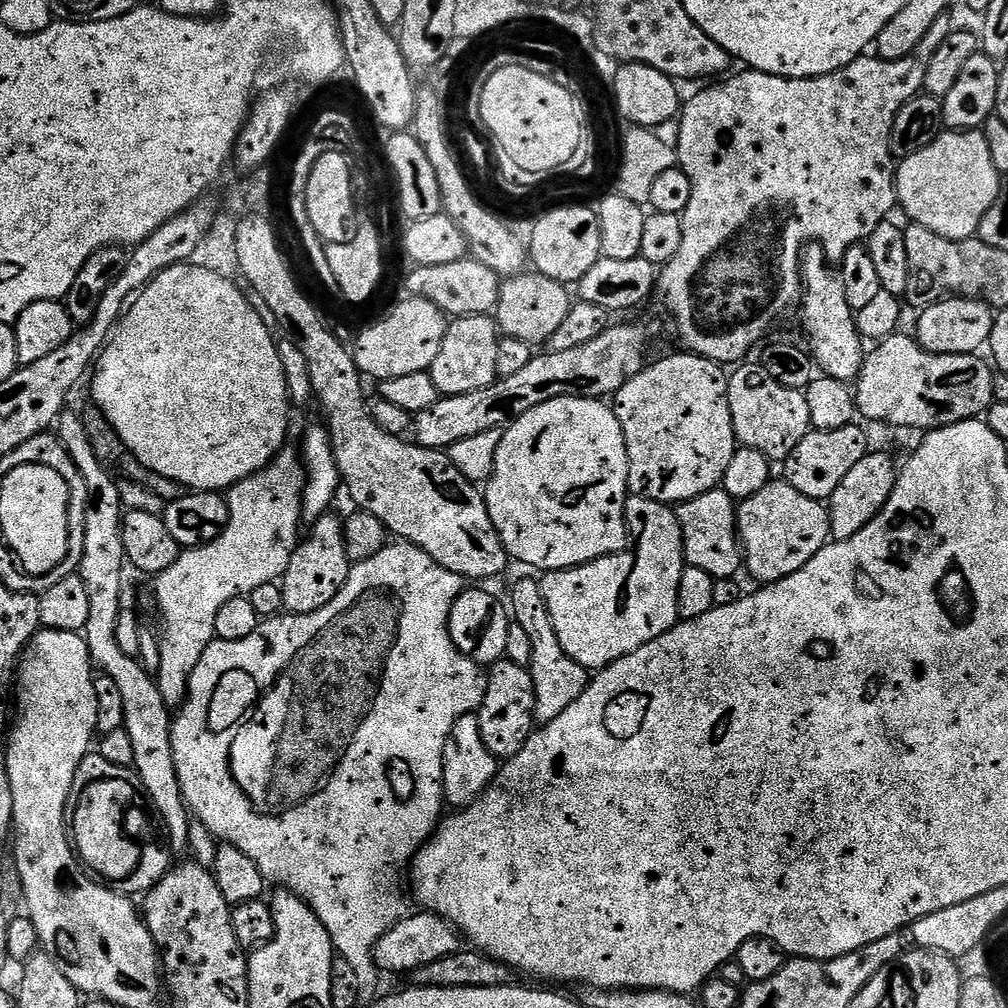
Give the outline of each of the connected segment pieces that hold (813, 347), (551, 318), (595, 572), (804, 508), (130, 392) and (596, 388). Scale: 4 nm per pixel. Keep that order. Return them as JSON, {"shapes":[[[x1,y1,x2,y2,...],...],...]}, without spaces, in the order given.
{"shapes":[[[805,244,800,251,800,282,802,285,802,308,804,304,804,332,808,335,807,347,816,361,817,369,830,378,845,382,857,379,865,360,865,349,860,349,862,337,856,328,856,317,846,302,846,290,839,275,830,269,821,244]],[[521,270,515,276,501,279,494,313,496,326,503,335,510,338,518,338,533,346,547,345,550,334,558,330,558,326,572,309,574,300,573,297,568,297,568,292,565,285,554,278,546,278,535,270]],[[629,495,624,504,624,517,628,523,628,535,634,538,631,547,577,568,543,573,539,581,542,598,550,614,550,622,554,626,554,634,558,634,558,642,562,642,562,650,566,650,566,654,570,654,574,662,589,670,599,670,613,664,618,658,638,650,662,633,669,632,680,620,678,582,682,578,686,561,684,539,675,511,657,500]],[[780,478,762,486,758,494,739,501,736,527,740,533,746,572,748,568,760,586,773,584,802,570,802,566,806,566,806,562,829,543,832,534,827,507,814,498,806,498,806,494,794,490,794,486]],[[189,262,175,264,162,270,141,292,136,293,127,305,126,311,121,315,112,330,112,335,108,337,107,344,95,361,94,371,90,376,91,403,100,408,108,425,117,431,118,438,133,452,142,466,148,467,156,475,180,483,185,490,223,493,266,467,285,447,284,439,288,436,290,401,286,390,286,374,282,374,282,362,276,349,277,341,272,340,272,332,268,329,269,321,260,317,261,309,251,299,248,301,244,297,243,290,235,284,236,282,235,279,223,277,220,272,203,269,202,266]],[[613,323,605,332,598,334,594,342,586,342,586,346,577,346,574,350,558,350,557,352,541,351,518,374,501,376,490,386,482,390,470,390,470,394,457,396,441,396,430,410,415,413,412,421,411,435,421,448,447,450,454,442,462,442,462,438,470,438,474,434,482,434,485,430,504,428,513,418,526,414,534,406,547,400,563,396,585,396,591,400,611,397,634,374,646,367,648,356,648,328,644,324]]]}

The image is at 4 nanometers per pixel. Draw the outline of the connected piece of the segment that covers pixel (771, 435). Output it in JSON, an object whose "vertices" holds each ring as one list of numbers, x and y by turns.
{"vertices":[[758,362,748,363,741,363,735,369,737,372,733,371,728,377,728,401,734,434,743,447,758,450,769,461,783,462,812,428,810,406,806,406,801,389,782,386,782,382,774,382]]}

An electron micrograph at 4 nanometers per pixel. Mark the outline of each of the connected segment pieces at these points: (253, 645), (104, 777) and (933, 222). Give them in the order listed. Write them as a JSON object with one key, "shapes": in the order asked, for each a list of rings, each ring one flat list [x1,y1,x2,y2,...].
{"shapes":[[[401,539,389,542,384,545,382,550,378,550,378,554,374,554,372,558,358,561,349,567,348,577,342,586,342,590,338,590,338,594,330,602,326,602,326,606,322,606,322,610,311,612,310,614,302,614,301,616,281,614,265,619,254,630,254,634,249,634,247,638,238,638,238,642,213,640,206,650,206,654,202,654,202,659,198,661,198,666,194,666,194,674,190,674,190,678,188,679,188,696,185,697,184,703,180,705,172,721,174,766,178,774,180,793,183,794,184,802,188,805,191,815,197,821,204,823,206,830,212,832,217,841,242,850,242,854,246,854,246,858,250,858,250,862,254,862,254,866,258,866,258,870,264,875,265,881,272,883,273,880,274,883,280,884,276,886,302,897,311,906,314,914,318,914,322,926,326,926,326,930,330,934,335,955,346,958,346,962,350,962,350,966,354,966,354,970,358,973,360,995,364,998,372,995,372,997,375,997,377,995,377,993,375,994,376,987,379,986,380,979,382,979,382,973,374,962,374,946,378,942,378,938,382,938,382,934,386,934,386,930,393,928,400,920,405,919,406,916,406,911,404,912,404,892,400,889,400,867,404,863,405,867,415,857,416,853,424,847,428,839,432,837,433,832,436,831,437,824,442,819,442,813,445,811,443,808,446,808,444,783,442,782,442,754,446,746,446,738,452,733,454,722,458,722,458,718,462,718,463,716,473,715,479,709,484,697,486,676,482,671,481,665,475,664,473,660,467,660,456,649,448,633,450,610,454,606,456,599,460,597,461,592,465,591,465,588,466,581,464,577,458,574,450,574,442,566,438,566,438,562,434,562,434,558,430,558,430,554,426,554,418,546,409,544,408,541]],[[89,754,78,766,78,774,74,774,72,790,78,795,70,812,70,839,76,859,79,860,84,873,94,883,101,884,111,892,148,893,168,873,170,867,168,859,173,859,174,853,169,845,168,834,164,830,158,810,146,786,142,786,142,778,132,768,114,766,114,762,106,762,106,758,98,754]],[[980,130,941,131,930,146,899,161,894,179,896,198,909,216,907,219,951,240,971,240,979,233,982,218,994,204,1002,183,1001,172,994,168,986,138]]]}

